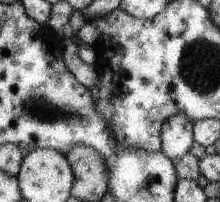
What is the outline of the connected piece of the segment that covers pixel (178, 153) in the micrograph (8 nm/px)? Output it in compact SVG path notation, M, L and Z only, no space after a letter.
M171 115L165 119L166 125L162 133L161 152L166 154L168 158L181 159L191 151L194 141L194 124L190 118L185 115Z

